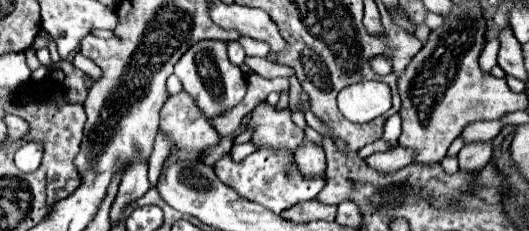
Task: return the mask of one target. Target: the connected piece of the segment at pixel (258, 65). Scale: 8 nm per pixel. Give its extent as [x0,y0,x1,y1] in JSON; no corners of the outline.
[246,58,294,78]

